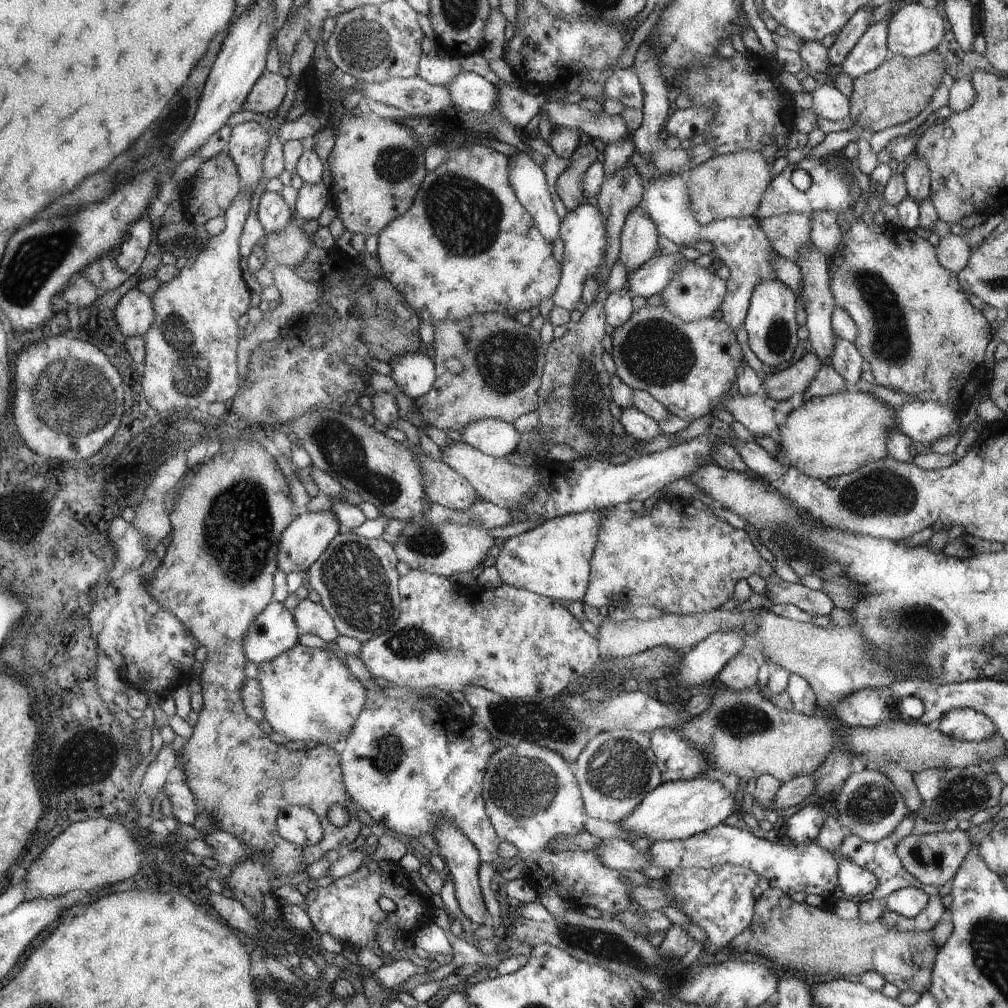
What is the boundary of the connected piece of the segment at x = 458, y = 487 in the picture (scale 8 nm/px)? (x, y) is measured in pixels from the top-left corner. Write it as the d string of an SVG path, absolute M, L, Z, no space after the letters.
M420 449L416 452L419 454L425 492L432 503L437 503L446 509L454 511L466 511L479 502L479 495L466 478L463 478L442 460L436 461L428 456L424 456L421 454Z

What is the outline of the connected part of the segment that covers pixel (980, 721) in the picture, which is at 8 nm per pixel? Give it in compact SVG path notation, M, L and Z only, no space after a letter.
M961 708L950 710L942 716L939 731L970 742L988 740L998 734L993 721L984 713Z

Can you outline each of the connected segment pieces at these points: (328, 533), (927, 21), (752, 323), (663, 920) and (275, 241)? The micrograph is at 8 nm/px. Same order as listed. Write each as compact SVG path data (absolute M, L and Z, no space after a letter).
M332 511L326 512L300 512L298 519L294 520L290 527L286 528L281 536L280 555L278 556L278 569L288 575L290 572L305 575L308 568L313 567L320 557L325 553L326 548L333 543L341 530L340 520Z
M906 4L894 9L887 19L887 46L896 56L923 55L934 51L944 40L946 20L937 8Z
M780 279L758 283L750 300L749 312L744 320L748 344L758 360L769 368L790 362L798 346L796 324L796 293Z
M626 910L613 919L622 921L626 928L638 933L638 936L646 937L646 940L650 940L651 933L666 932L671 925L670 920L661 911Z
M293 211L291 222L279 234L266 234L267 267L274 268L280 264L294 269L300 265L309 250L310 238L301 230L302 220Z

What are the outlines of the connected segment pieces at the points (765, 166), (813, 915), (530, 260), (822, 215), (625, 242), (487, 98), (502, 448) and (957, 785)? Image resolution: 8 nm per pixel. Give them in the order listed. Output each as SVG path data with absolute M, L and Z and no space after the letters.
M752 151L715 155L690 168L685 174L686 188L689 188L690 200L693 200L693 211L701 225L754 215L773 178L772 165L766 157L761 152Z
M770 886L756 898L753 923L726 947L727 954L736 952L771 960L783 973L860 975L872 970L900 991L911 990L918 994L932 986L936 950L938 946L932 931L898 932L898 929L891 929L883 918L871 923L860 920L860 917L846 919L838 916L828 904L813 907L805 902L797 903L787 893Z
M472 144L472 146L466 146L466 148L454 148L448 153L448 158L444 160L436 168L432 170L427 176L426 181L421 185L421 191L418 192L416 199L414 200L413 207L409 212L406 212L405 216L400 216L396 221L391 223L389 227L385 228L380 235L378 235L378 260L380 261L380 265L382 265L382 271L384 273L384 278L388 281L392 282L394 288L397 289L397 292L402 294L402 297L406 302L408 302L409 306L418 314L423 322L430 324L432 326L436 326L443 321L460 321L470 317L471 315L485 314L485 313L499 313L505 316L516 317L519 312L530 311L531 308L539 306L541 302L545 299L548 299L550 296L553 296L557 292L558 282L560 281L560 264L554 260L554 256L552 256L552 246L550 246L550 242L546 241L542 232L538 230L536 226L536 222L534 222L533 217L530 216L528 210L524 208L520 201L517 200L516 190L512 188L512 177L511 174L511 160L509 157L502 155L502 153L497 152L490 147L486 147L481 144Z
M818 210L818 212L812 212L810 220L812 221L812 239L816 248L820 248L822 252L829 258L836 254L840 242L842 242L842 230L840 230L840 224L838 224L836 212L824 212L824 210Z
M642 206L630 210L620 236L620 263L627 272L636 271L656 256L659 234L657 225Z
M461 71L448 86L454 108L462 115L468 111L482 114L494 113L500 102L500 92L485 77L472 72Z
M497 419L474 422L461 434L465 444L494 457L505 457L515 452L521 442L520 432L512 423Z
M970 764L964 768L926 769L913 774L918 794L922 798L920 816L929 821L970 820L976 812L995 808L1000 804L1000 793L1004 784L996 773L987 773L979 764Z

